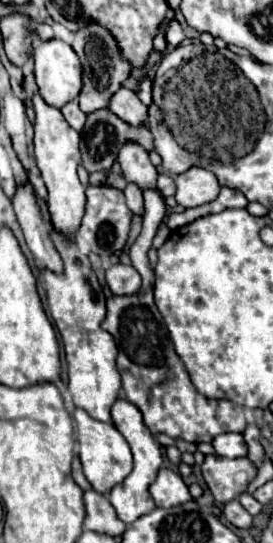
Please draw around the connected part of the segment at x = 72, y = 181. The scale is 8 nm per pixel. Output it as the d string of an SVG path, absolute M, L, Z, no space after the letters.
M25 75L23 79L23 89L27 93L31 93L31 103L35 109L35 135L33 135L33 149L35 149L35 163L41 171L41 179L45 181L45 187L49 191L47 197L47 205L51 211L51 221L53 227L61 233L73 235L73 231L79 229L81 225L81 217L85 213L85 187L81 185L79 177L77 177L77 167L81 161L81 153L79 153L79 133L65 121L65 117L61 115L59 109L49 107L35 85L35 77L33 75Z

